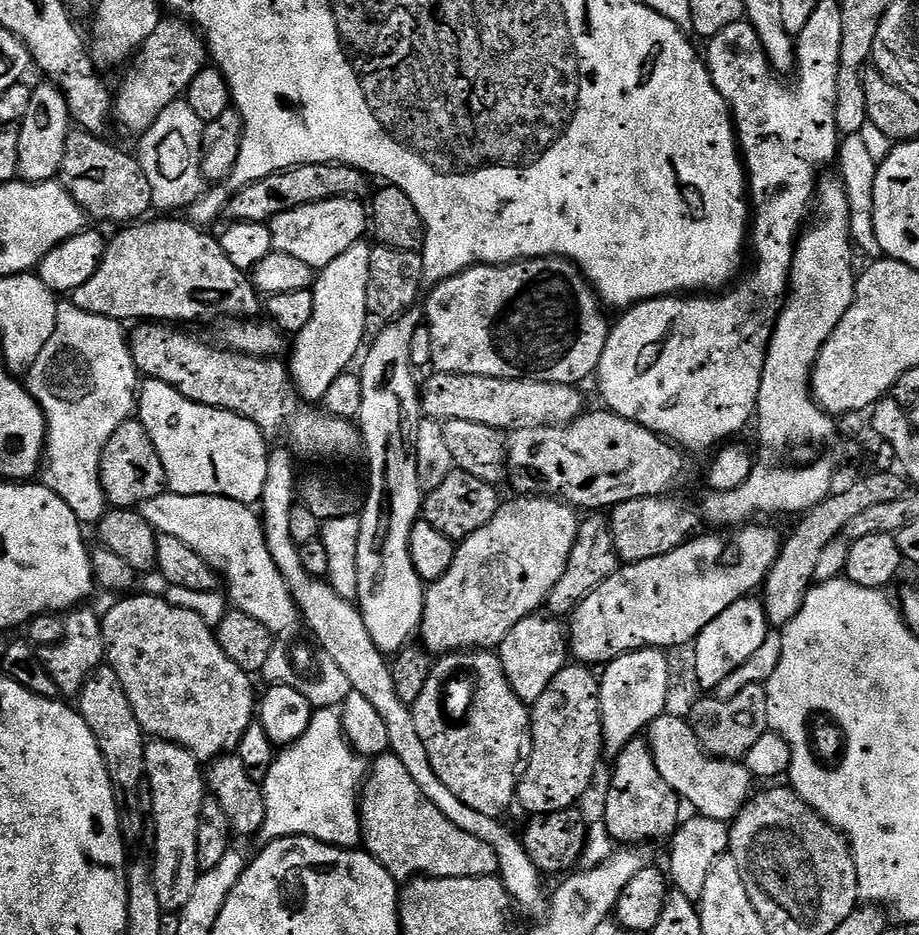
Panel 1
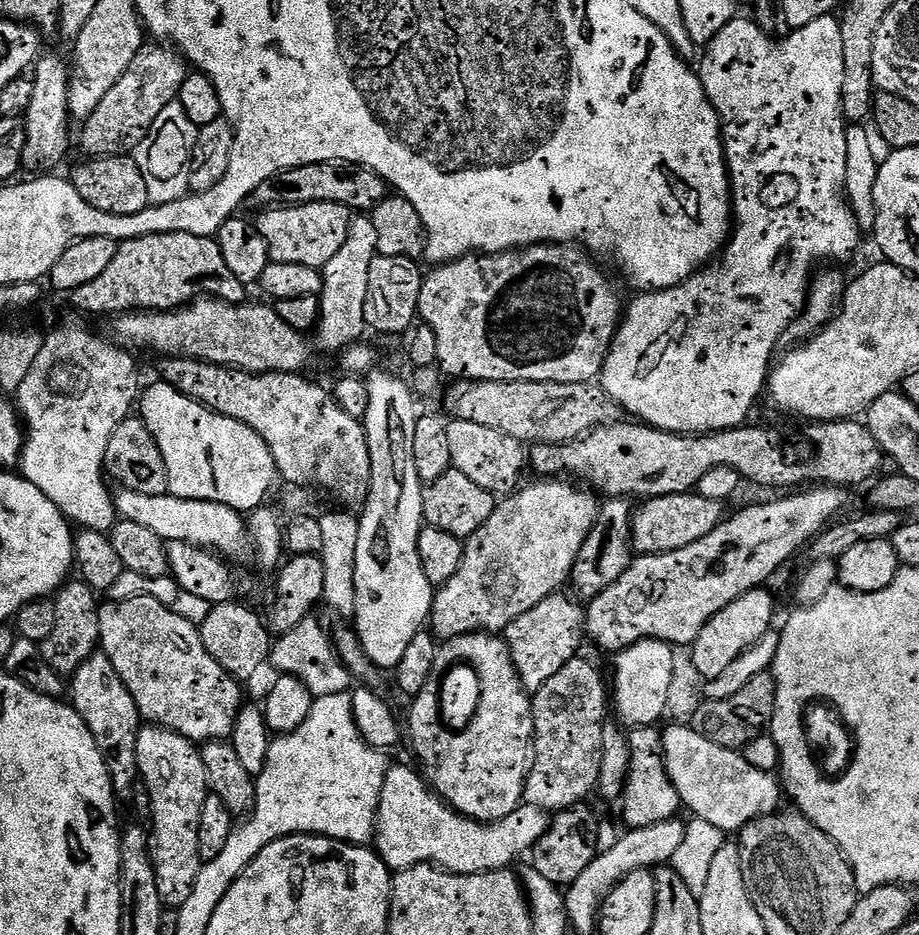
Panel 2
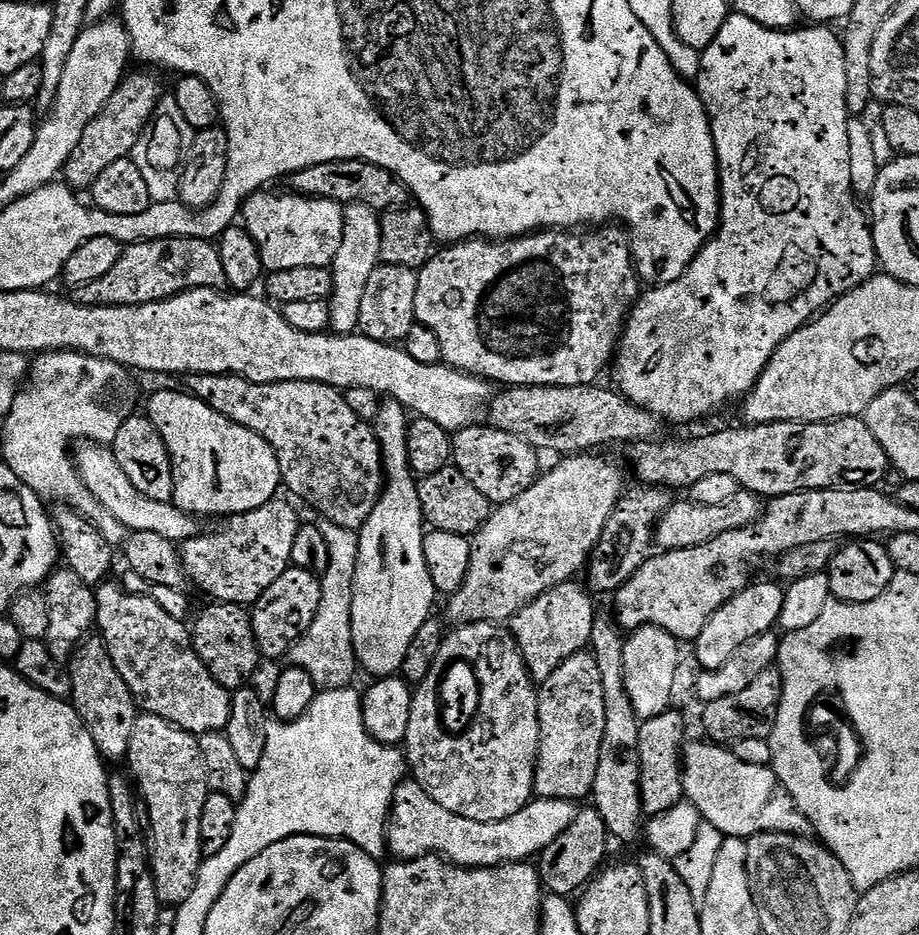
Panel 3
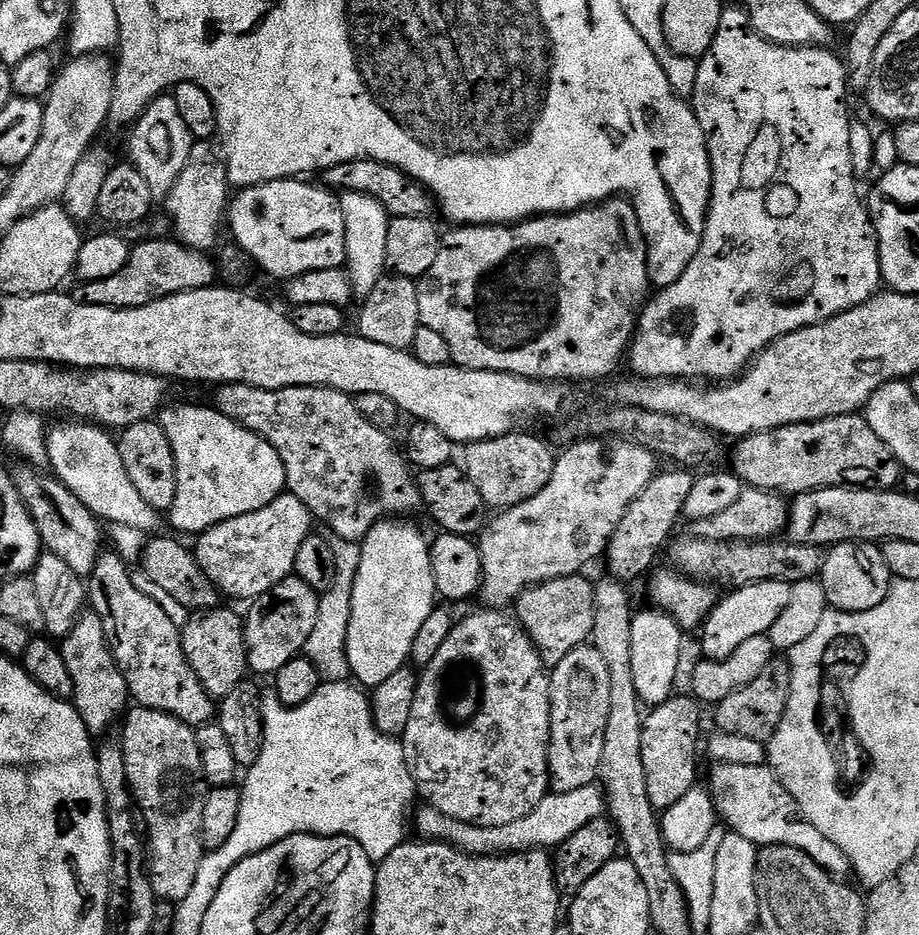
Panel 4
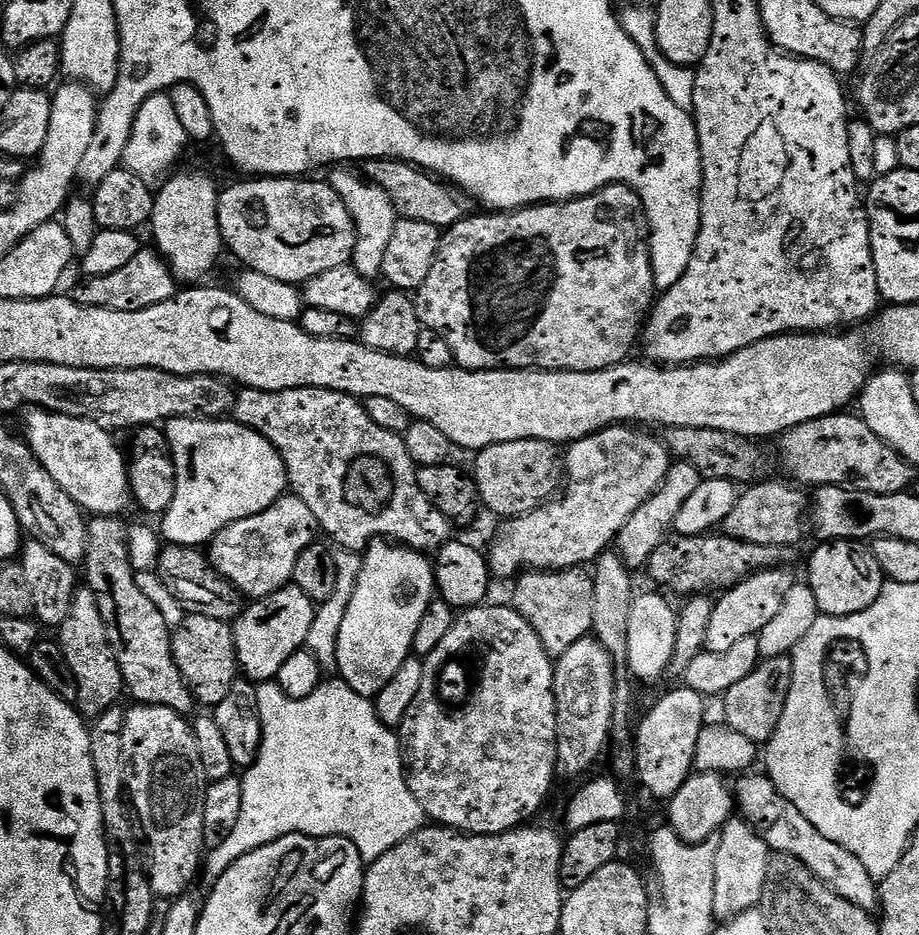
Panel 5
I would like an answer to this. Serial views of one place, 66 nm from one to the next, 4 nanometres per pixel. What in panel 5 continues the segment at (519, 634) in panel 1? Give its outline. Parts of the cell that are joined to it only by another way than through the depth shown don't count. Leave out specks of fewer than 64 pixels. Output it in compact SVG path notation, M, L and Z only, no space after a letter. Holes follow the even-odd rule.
M566 568L562 572L538 572L528 570L515 581L516 589L512 592L511 607L515 608L530 626L534 626L534 632L538 638L542 638L542 646L546 646L549 656L559 658L574 646L583 636L592 632L592 623L594 622L594 586L593 577L587 571L580 568Z

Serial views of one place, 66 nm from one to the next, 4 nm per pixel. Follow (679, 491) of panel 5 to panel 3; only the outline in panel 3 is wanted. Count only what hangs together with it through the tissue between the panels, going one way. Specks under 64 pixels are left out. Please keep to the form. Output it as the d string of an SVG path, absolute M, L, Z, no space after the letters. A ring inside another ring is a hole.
M636 486L636 489L621 496L618 506L610 514L606 526L602 530L602 538L594 546L592 555L586 565L586 584L593 593L608 592L614 594L648 560L654 552L654 533L656 522L666 514L666 510L674 503L674 496L667 488L659 486Z

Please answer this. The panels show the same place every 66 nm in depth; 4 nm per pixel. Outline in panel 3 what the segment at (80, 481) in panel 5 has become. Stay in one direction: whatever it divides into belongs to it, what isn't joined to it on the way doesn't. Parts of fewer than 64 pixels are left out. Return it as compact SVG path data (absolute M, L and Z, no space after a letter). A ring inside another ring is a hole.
M85 443L75 449L74 463L80 481L87 486L90 494L94 494L94 498L98 498L98 502L102 502L102 506L106 506L106 510L110 510L110 514L114 514L114 518L118 518L118 522L122 522L122 526L126 526L129 533L153 532L162 534L162 538L167 540L179 542L189 540L191 536L201 531L201 521L177 508L175 503L154 502L154 498L146 498L146 494L138 494L130 478L126 478L122 466L118 466L118 458L114 458L111 447Z

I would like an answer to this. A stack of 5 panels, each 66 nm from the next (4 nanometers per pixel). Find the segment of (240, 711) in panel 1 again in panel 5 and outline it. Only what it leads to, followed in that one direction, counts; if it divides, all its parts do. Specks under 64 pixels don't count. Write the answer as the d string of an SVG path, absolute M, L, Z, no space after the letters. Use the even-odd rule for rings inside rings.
M114 516L88 520L88 553L82 565L82 572L88 575L86 586L94 590L94 598L98 598L98 610L102 610L127 695L132 695L136 704L166 706L188 714L194 697L178 670L178 662L174 662L172 628L163 610L136 585L138 576L132 571L128 553L129 525L122 521Z

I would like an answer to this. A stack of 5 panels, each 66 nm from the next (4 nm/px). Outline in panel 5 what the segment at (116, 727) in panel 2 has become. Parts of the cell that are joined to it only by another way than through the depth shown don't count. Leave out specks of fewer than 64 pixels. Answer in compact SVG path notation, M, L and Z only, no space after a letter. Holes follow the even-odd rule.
M87 586L77 587L70 602L70 614L66 614L66 622L59 626L58 642L78 682L78 698L74 707L85 721L97 720L106 714L106 710L117 707L121 703L120 695L123 697L126 689L116 652L108 637L106 622L102 618L102 610L98 610L98 598L94 598L94 590Z

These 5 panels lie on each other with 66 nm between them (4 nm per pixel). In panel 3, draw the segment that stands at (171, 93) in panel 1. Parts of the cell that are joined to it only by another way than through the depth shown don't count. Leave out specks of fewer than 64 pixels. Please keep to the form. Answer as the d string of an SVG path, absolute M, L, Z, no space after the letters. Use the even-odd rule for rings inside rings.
M133 71L131 74L125 75L118 90L114 90L110 102L106 102L102 114L98 114L98 118L94 118L94 122L90 122L90 126L86 126L86 131L78 141L74 154L70 154L62 173L63 183L67 184L69 188L73 190L91 189L92 183L101 177L109 166L114 166L114 162L129 159L138 138L155 116L162 99L160 84L152 77L155 75L151 71L136 71L140 72L134 73L135 71Z

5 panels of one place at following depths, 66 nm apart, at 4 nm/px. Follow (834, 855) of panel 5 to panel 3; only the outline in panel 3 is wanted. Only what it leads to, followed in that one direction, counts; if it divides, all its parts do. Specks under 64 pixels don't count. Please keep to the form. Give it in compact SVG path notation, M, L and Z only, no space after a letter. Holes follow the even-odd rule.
M688 742L682 748L684 794L687 803L694 805L700 811L703 823L714 826L726 838L736 836L739 840L747 840L749 836L761 836L764 832L800 834L809 827L807 818L798 810L792 795L780 785L780 779L777 778L773 768L767 764L750 766L742 762L727 747L715 742L703 743Z

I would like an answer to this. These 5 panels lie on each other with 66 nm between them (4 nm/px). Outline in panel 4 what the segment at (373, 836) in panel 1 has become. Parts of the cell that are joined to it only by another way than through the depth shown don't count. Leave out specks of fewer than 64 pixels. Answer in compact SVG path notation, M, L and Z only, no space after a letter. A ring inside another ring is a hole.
M595 783L569 793L549 791L547 796L518 822L506 822L506 826L474 826L458 822L431 806L420 806L415 809L417 837L428 842L449 844L468 856L506 856L513 852L534 852L537 850L555 850L560 847L570 834L582 830L586 822L601 819L606 812L606 801L603 788Z

